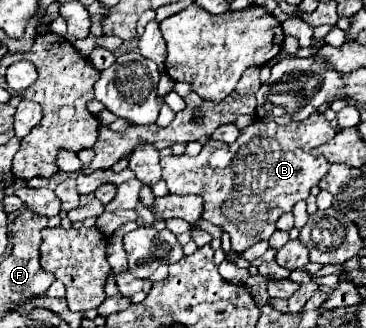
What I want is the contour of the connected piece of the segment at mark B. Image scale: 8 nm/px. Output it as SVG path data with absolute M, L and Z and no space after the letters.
M320 113L288 125L258 119L230 145L208 139L198 157L162 157L162 179L170 193L200 195L204 199L202 219L222 227L232 239L232 249L242 253L256 241L268 241L276 231L278 217L292 211L296 201L306 199L310 189L328 173L330 163L324 157L310 155L310 149L326 143L334 133L330 121Z

